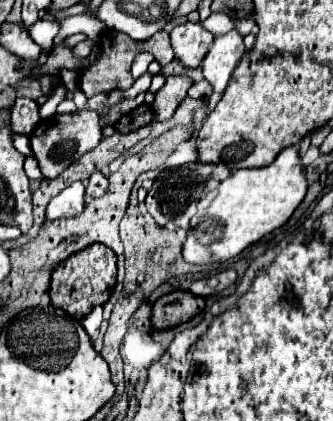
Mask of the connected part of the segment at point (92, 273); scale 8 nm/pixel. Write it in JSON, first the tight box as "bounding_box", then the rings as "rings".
{"bounding_box":[49,244,117,320],"rings":[[[93,244],[91,248],[85,248],[81,252],[71,254],[67,260],[63,260],[53,270],[51,284],[49,284],[49,298],[55,308],[63,308],[67,314],[81,320],[95,306],[105,304],[109,300],[115,282],[117,282],[117,256],[115,256],[115,252],[103,244]]]}

